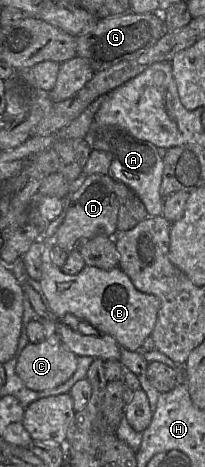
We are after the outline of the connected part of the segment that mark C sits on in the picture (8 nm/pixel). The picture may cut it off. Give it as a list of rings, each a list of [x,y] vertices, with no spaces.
[[[44,340],[26,345],[18,358],[16,373],[27,388],[44,391],[68,381],[77,365],[78,356],[63,343],[51,344]]]

